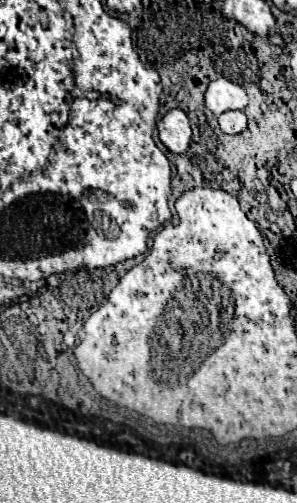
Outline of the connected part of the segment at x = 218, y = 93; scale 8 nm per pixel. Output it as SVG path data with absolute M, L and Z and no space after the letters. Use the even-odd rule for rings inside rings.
M216 79L208 85L206 89L206 107L214 113L214 115L222 115L224 111L230 111L230 109L244 109L248 105L248 95L246 91L228 81L228 79Z

